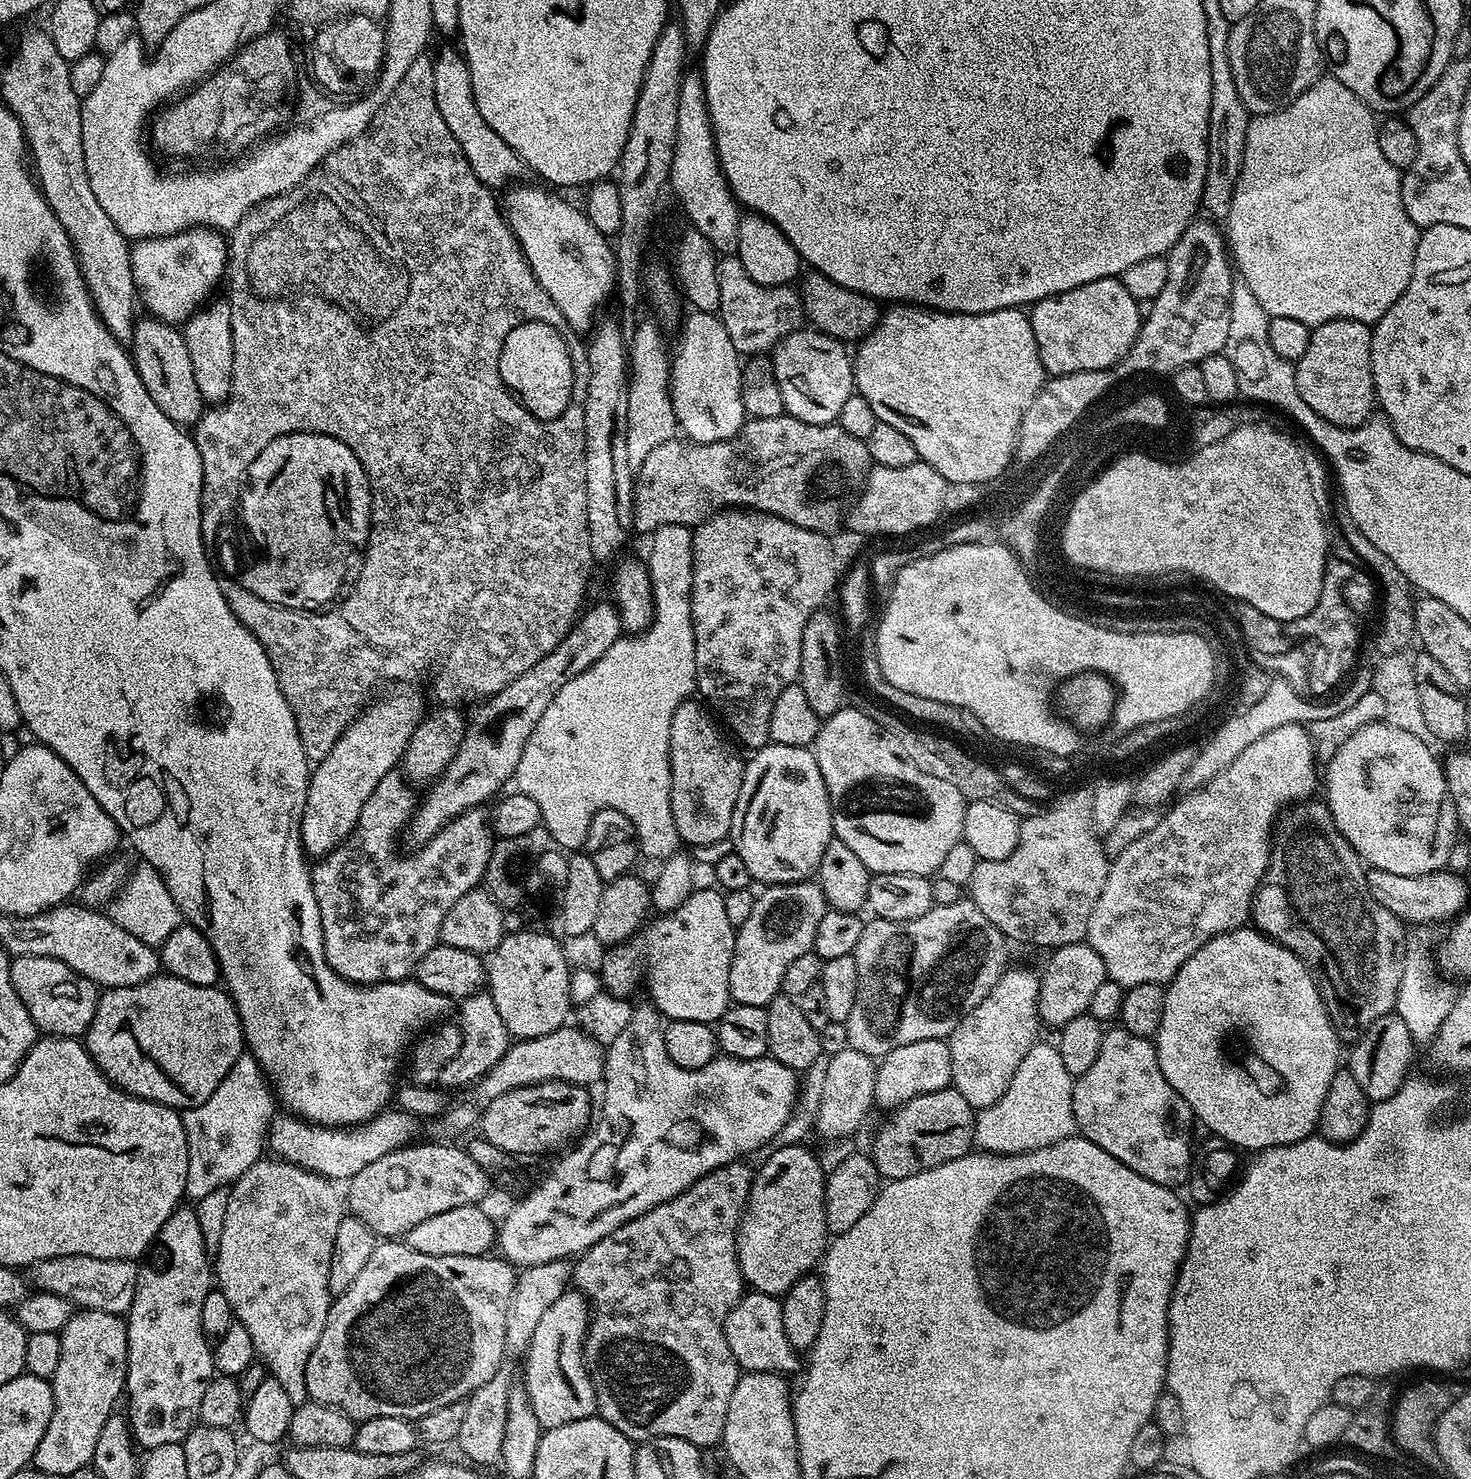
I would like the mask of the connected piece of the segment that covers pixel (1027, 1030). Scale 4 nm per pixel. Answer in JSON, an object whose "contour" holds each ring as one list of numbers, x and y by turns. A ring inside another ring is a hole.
{"contour":[[1005,967,990,994,986,994,974,1010,967,1012,952,1035,947,1037,952,1063,951,1087,956,1088,972,1108,979,1110,994,1106,994,1102,1006,1094,1014,1070,1018,1070,1022,1058,1026,1058,1032,1045,1037,1043,1039,1036,1036,1035,1042,1029,1039,1000,1040,977,1035,971]]}

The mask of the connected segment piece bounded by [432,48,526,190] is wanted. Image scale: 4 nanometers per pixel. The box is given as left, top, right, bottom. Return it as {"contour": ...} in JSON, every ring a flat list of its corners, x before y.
{"contour":[[444,48,440,53,435,53,432,65,434,66,434,98,438,106,438,114,442,114,442,122,446,122,446,130,454,134,454,142,462,146,462,154,466,154,466,162,470,162,470,170,474,170,474,178,478,178,478,182,493,190,507,189,513,182,519,181,521,179,519,176,526,172,526,165,513,148,506,146,506,142,502,142,502,138,498,138,498,134,490,130,490,122,482,118,472,93,468,61,457,49,455,52,452,48]]}

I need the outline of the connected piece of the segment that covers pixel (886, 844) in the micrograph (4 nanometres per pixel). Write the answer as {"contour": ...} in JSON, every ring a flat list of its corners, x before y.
{"contour":[[851,706,839,708,821,723,814,751,818,770,822,770,832,803,835,839,846,842,846,846,862,858,869,873,918,874,926,877,939,873,946,854,955,844,961,843,964,835,962,822,966,801,956,786,923,773,914,762,908,760,895,732]]}

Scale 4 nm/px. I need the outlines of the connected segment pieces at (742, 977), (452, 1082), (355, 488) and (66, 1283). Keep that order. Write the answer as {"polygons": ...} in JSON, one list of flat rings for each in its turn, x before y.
{"polygons":[[[799,880,793,884,773,884,757,895,750,918,736,929,734,958,730,966,730,994,737,1004,765,1007,780,992,786,966,812,951,818,922,829,910,828,899,819,883]],[[481,990,473,996,465,996,459,1008,460,1033,464,1035,462,1046,458,1054,454,1054,454,1058,442,1066,438,1077,439,1083,448,1090,471,1086,478,1077,485,1076,504,1057,510,1043,506,1022,502,1022,502,1014,498,1014,498,1006,494,1006,494,998,487,991]],[[292,432,270,442,248,468,240,502,242,518,249,537,264,547,264,553,261,556,259,553,255,566,244,576,241,585,246,586,250,594,258,594,262,602,295,608,298,612,314,612,331,605,341,593,351,589,360,576,364,549,368,547,368,531,372,528,372,487,362,462,355,460,356,452,345,444,338,448,340,461,332,484,332,448,334,441,329,436]],[[59,1256,40,1260,27,1269,26,1276,33,1289,53,1292,66,1298,77,1309,93,1308,124,1316,134,1302,137,1265,131,1260,107,1260,85,1256]]]}

